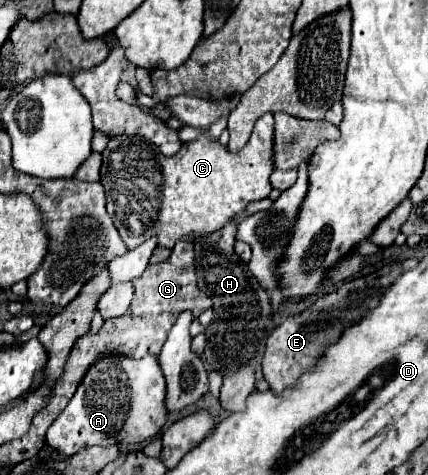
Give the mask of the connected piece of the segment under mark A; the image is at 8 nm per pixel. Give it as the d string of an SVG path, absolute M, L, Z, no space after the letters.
M107 357L99 359L89 373L83 377L77 393L73 395L73 401L67 405L67 409L59 415L59 419L49 427L47 431L47 445L63 455L75 455L85 447L101 445L109 447L115 443L143 443L151 437L155 437L167 421L167 409L165 409L165 379L159 367L157 357L143 357L143 359L131 359L131 357Z

